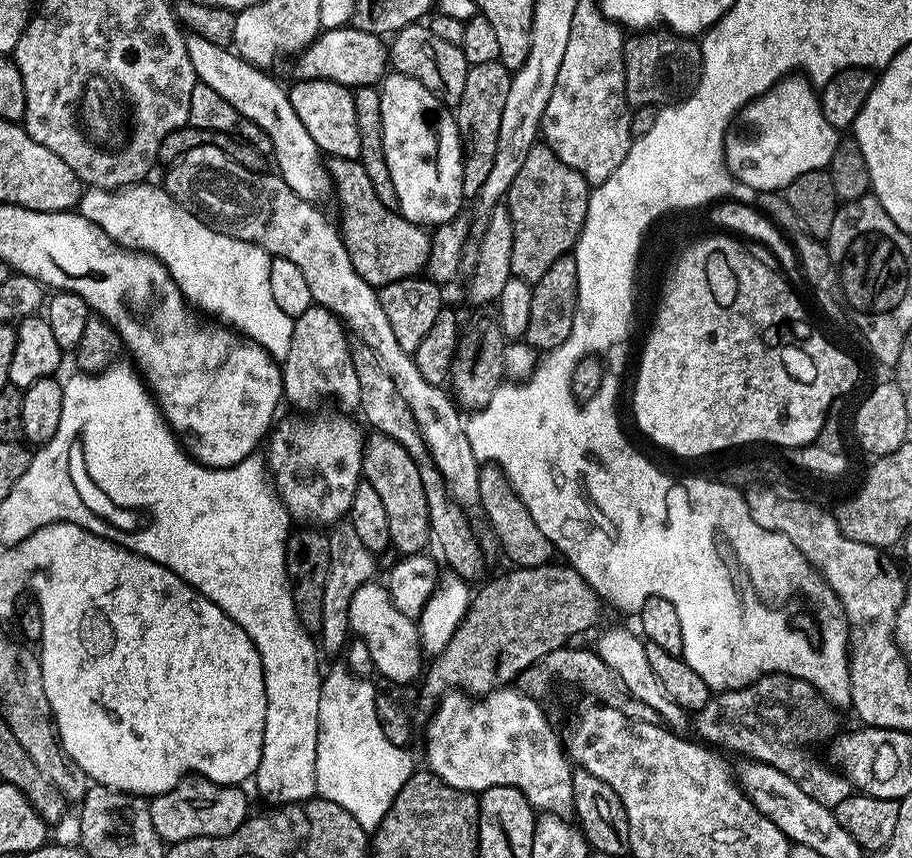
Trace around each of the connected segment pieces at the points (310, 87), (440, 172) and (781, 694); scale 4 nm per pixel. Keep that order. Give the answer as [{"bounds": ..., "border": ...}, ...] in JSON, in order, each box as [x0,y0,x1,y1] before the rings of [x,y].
[{"bounds":[288,80,359,160],"border":[[[296,80],[293,85],[288,88],[290,106],[294,106],[294,114],[302,118],[302,126],[310,130],[310,138],[314,138],[321,153],[332,158],[359,160],[358,118],[354,118],[352,92],[332,80]]]},{"bounds":[379,70,466,226],"border":[[[392,70],[379,85],[382,98],[382,142],[386,150],[386,166],[390,166],[390,178],[394,178],[394,190],[398,194],[396,208],[400,215],[421,226],[439,226],[450,223],[461,215],[466,193],[462,178],[464,155],[461,152],[459,128],[455,115],[418,78]]]},{"bounds":[694,674,853,810],"border":[[[765,674],[744,688],[715,693],[702,706],[700,712],[695,713],[694,720],[696,720],[696,732],[701,736],[699,739],[705,745],[715,746],[717,749],[725,748],[728,752],[737,752],[737,757],[757,760],[766,766],[772,766],[774,770],[780,770],[782,774],[790,777],[804,793],[810,794],[814,802],[822,802],[822,806],[835,810],[838,802],[853,795],[852,784],[825,761],[824,765],[818,757],[811,756],[808,752],[800,752],[807,744],[820,744],[823,740],[828,742],[837,735],[841,725],[839,726],[840,720],[835,714],[837,715],[828,701],[804,681],[795,680],[793,676]]]}]

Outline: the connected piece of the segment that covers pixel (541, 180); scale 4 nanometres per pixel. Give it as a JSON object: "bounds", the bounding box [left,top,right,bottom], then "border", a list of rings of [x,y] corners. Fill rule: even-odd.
{"bounds":[506,142,590,286],"border":[[[538,142],[532,147],[506,197],[514,226],[514,250],[510,254],[513,277],[533,286],[558,258],[575,249],[586,222],[589,191],[590,185],[584,176],[559,160],[547,144]]]}

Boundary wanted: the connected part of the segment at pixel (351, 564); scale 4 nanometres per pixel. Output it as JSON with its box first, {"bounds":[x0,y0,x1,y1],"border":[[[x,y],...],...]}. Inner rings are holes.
{"bounds":[318,522,377,652],"border":[[[341,522],[331,525],[328,532],[330,542],[330,570],[326,574],[326,590],[322,590],[322,614],[318,625],[319,643],[323,651],[340,652],[345,651],[350,640],[350,629],[348,626],[348,614],[350,612],[350,598],[358,590],[358,586],[369,583],[376,572],[377,557],[358,538],[351,522]]]}

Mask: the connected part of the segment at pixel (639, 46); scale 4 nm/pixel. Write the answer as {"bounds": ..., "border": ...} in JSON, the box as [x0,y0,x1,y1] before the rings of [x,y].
{"bounds":[624,30,700,108],"border":[[[644,30],[629,35],[624,41],[624,96],[629,105],[641,108],[667,101],[671,97],[668,95],[680,88],[678,81],[668,79],[678,75],[683,68],[695,69],[699,59],[700,49],[691,39],[667,30]]]}

